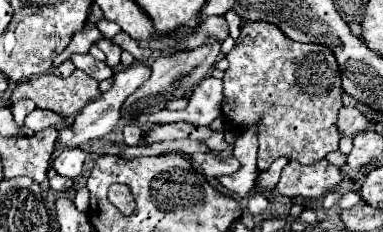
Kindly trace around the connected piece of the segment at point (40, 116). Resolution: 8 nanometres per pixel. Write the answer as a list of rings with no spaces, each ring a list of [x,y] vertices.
[[[36,108],[36,110],[32,110],[26,118],[24,118],[24,126],[26,128],[30,128],[30,130],[34,130],[34,132],[40,132],[40,130],[44,130],[44,128],[48,128],[48,126],[58,126],[58,124],[62,124],[62,116],[58,116],[58,114],[52,114],[50,110],[40,110],[40,108]]]

